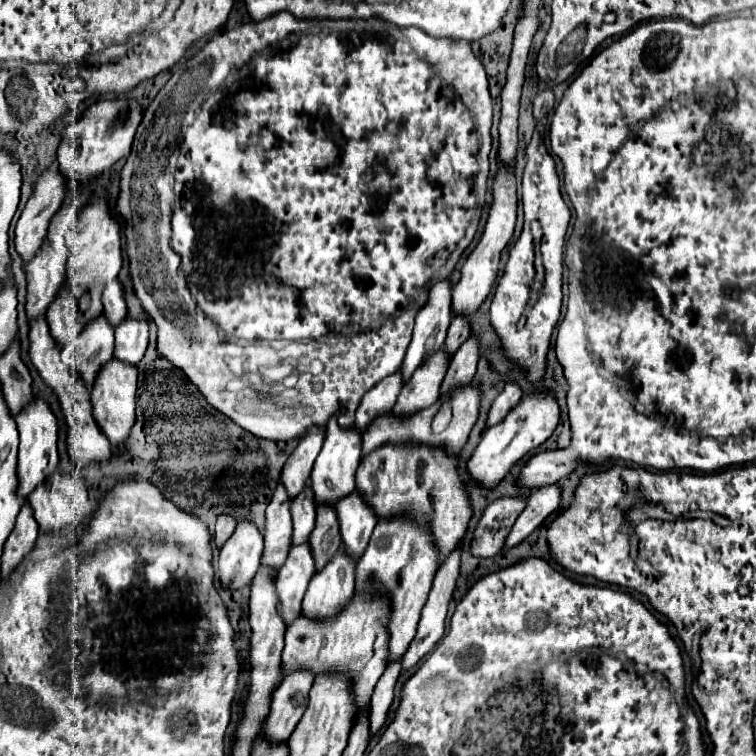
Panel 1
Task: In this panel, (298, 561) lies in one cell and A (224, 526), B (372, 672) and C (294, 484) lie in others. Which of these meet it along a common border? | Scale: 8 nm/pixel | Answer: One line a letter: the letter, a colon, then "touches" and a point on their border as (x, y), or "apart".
A: apart
B: touches (293, 620)
C: apart

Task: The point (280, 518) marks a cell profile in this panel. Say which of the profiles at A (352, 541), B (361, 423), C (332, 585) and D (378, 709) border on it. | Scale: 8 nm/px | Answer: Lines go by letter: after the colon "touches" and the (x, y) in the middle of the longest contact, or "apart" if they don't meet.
A: apart
B: apart
C: apart
D: apart

